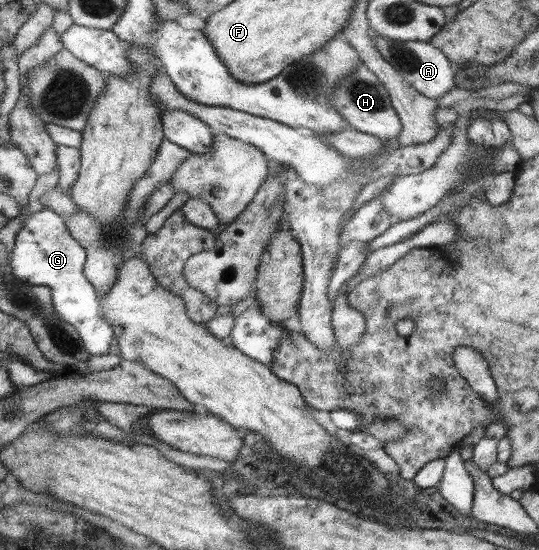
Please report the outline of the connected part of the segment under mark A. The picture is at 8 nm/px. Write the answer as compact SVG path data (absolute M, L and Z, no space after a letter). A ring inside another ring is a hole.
M371 32L374 49L395 69L407 84L432 101L438 101L444 92L454 88L456 70L452 62L430 42L394 41Z

